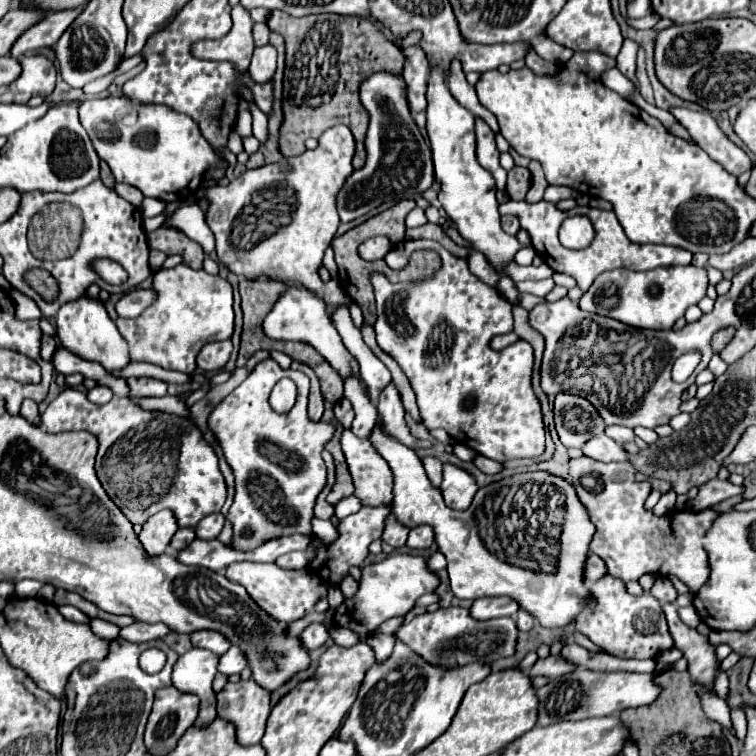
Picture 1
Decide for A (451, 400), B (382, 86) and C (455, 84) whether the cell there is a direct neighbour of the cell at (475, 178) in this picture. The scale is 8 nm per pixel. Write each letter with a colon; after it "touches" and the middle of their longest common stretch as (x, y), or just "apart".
A: touches (502, 296)
B: touches (432, 162)
C: touches (456, 98)

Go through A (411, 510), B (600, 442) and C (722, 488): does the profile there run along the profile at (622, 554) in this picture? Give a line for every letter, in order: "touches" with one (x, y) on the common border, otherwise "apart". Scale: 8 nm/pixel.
A: touches (586, 511)
B: touches (611, 462)
C: touches (696, 510)

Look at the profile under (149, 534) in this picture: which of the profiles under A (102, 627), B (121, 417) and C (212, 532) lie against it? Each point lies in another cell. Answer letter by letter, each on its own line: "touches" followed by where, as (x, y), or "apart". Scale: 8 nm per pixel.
A: apart
B: touches (162, 510)
C: apart

